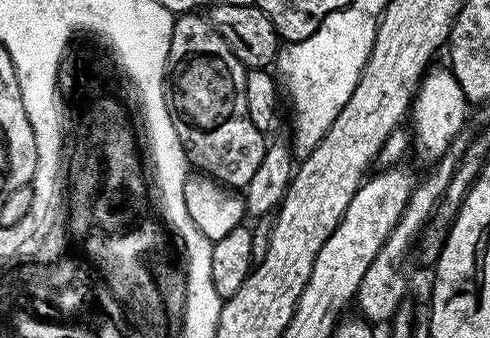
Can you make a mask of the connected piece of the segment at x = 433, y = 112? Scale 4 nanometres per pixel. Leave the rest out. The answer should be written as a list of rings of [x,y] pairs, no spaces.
[[[436,66],[434,69],[428,70],[424,74],[418,91],[413,96],[413,102],[409,112],[409,127],[413,132],[413,151],[420,155],[426,161],[434,161],[440,159],[445,152],[447,146],[451,144],[457,137],[457,133],[464,130],[466,119],[469,119],[469,104],[465,93],[461,93],[461,85],[457,81],[457,77],[446,66]]]

